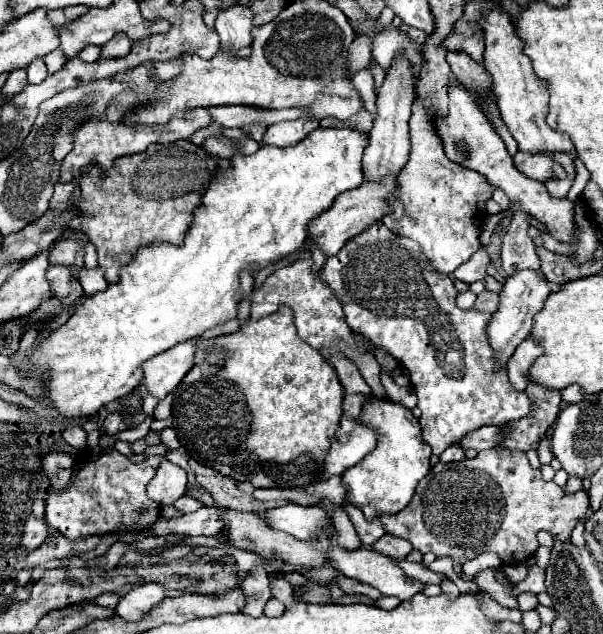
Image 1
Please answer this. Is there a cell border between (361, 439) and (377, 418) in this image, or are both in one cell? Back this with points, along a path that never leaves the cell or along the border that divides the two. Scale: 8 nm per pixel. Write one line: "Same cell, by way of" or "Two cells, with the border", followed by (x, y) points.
Two cells, with the border (342, 474), (350, 466), (358, 464), (366, 454), (372, 453), (372, 450), (376, 447), (375, 430), (372, 430), (372, 427), (363, 425), (359, 419)

